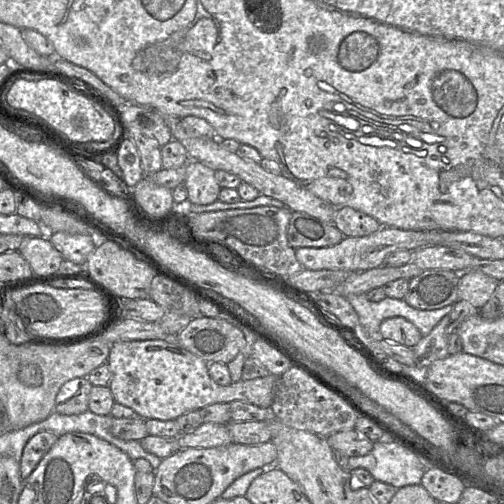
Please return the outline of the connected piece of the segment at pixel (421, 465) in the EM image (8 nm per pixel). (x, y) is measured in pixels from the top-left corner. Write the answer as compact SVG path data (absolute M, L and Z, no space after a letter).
M374 442L370 453L349 457L350 472L363 468L377 481L396 489L421 484L422 477L430 465L409 448L398 442Z

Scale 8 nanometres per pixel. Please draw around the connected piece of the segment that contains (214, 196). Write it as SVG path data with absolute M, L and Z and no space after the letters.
M190 160L185 167L183 184L187 189L188 203L207 205L217 201L221 187L215 178L215 171L196 160Z

